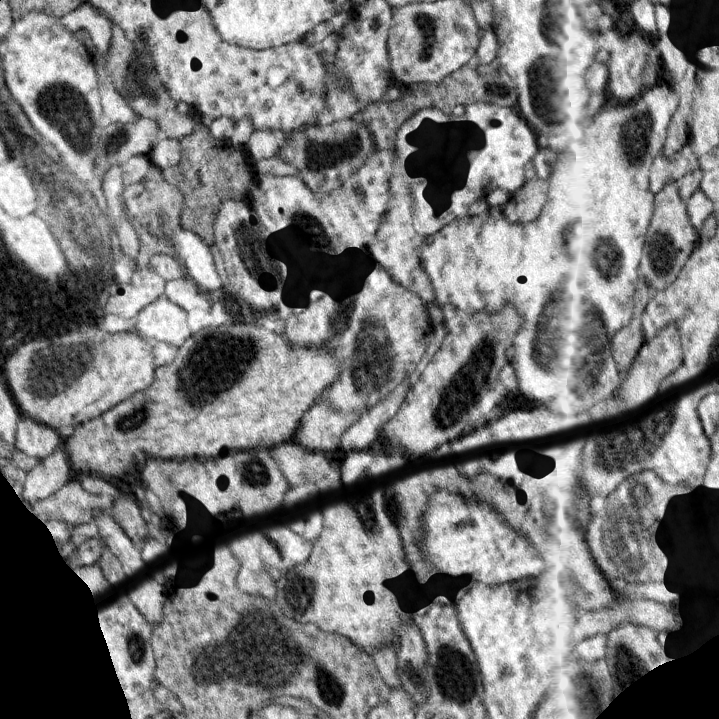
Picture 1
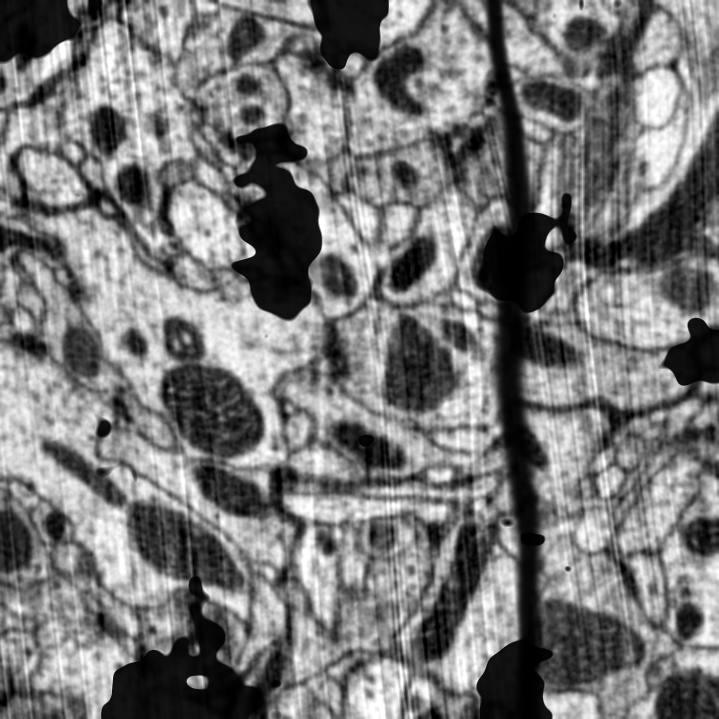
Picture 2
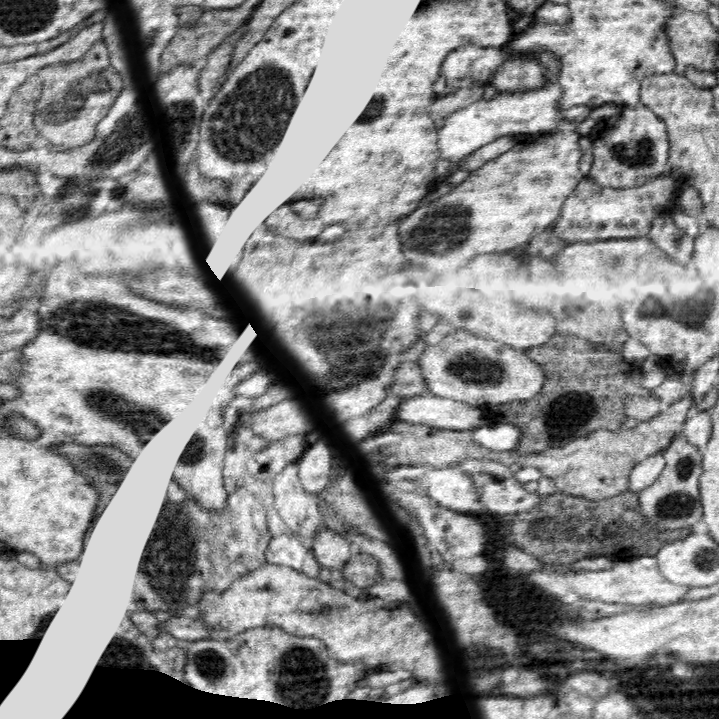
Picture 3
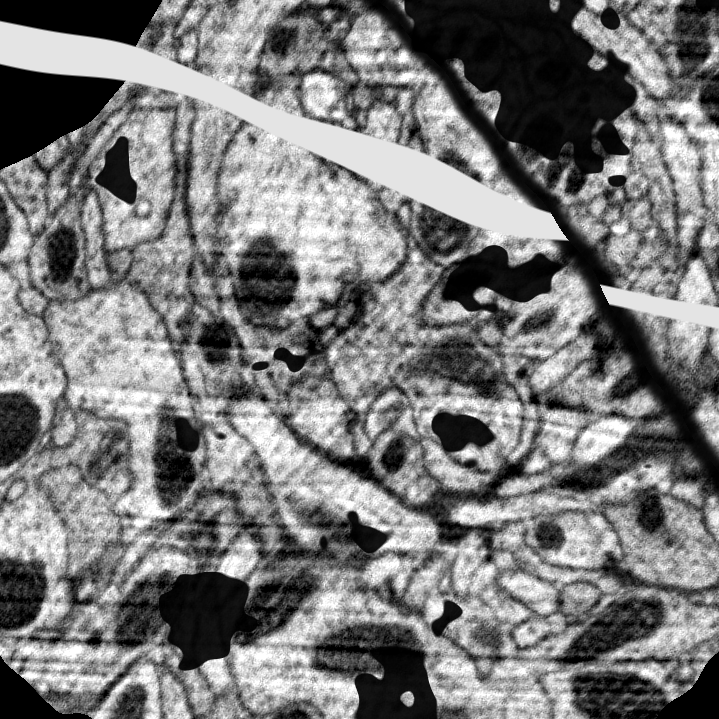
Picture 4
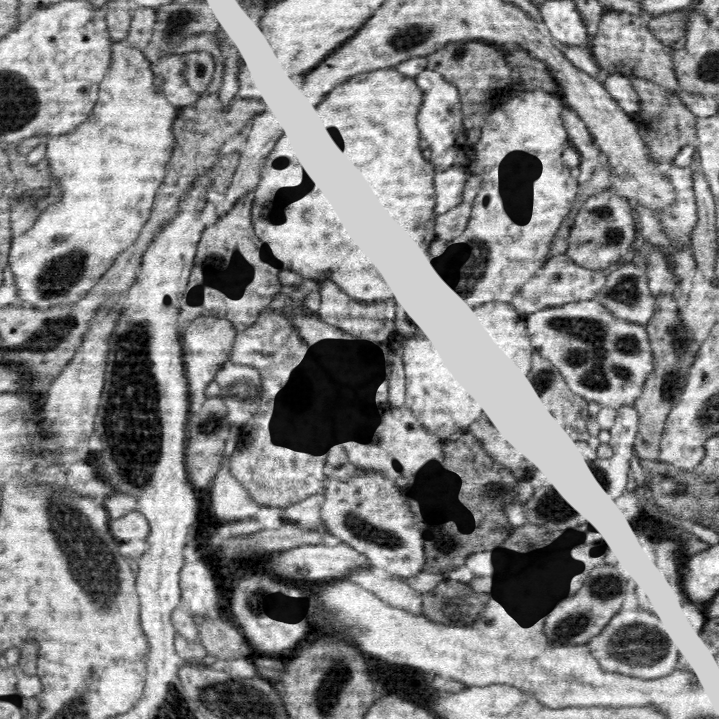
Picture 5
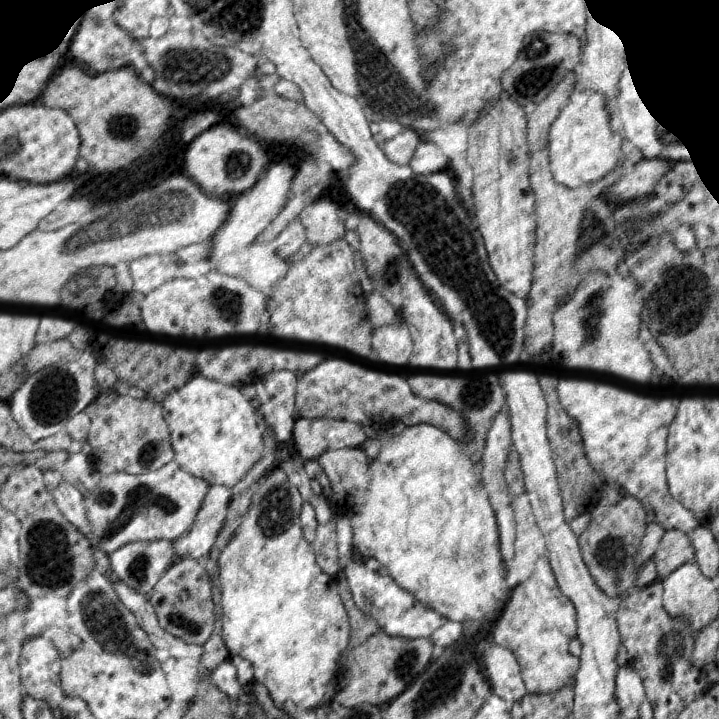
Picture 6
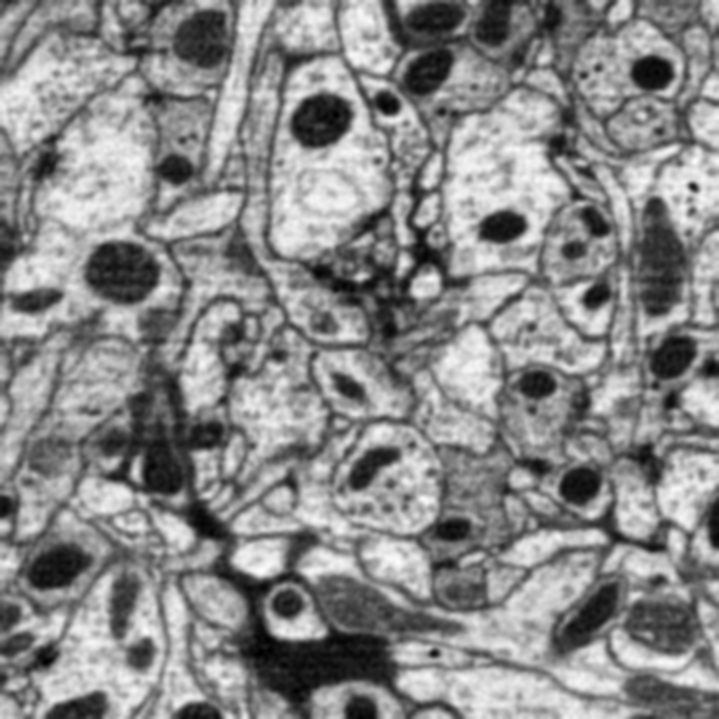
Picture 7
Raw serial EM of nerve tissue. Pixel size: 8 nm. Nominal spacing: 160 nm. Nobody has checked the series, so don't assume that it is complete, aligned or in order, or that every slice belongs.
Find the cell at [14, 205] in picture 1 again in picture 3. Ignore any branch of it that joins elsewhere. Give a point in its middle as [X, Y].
[696, 560]

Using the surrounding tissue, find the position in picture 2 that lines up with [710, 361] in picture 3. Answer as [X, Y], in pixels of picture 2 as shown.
[478, 63]

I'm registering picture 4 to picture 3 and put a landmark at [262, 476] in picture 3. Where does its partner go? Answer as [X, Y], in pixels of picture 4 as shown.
[466, 604]

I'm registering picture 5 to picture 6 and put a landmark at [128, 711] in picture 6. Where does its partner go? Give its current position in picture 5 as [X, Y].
[696, 183]

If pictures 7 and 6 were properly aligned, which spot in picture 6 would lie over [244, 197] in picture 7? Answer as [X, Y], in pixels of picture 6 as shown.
[494, 449]

